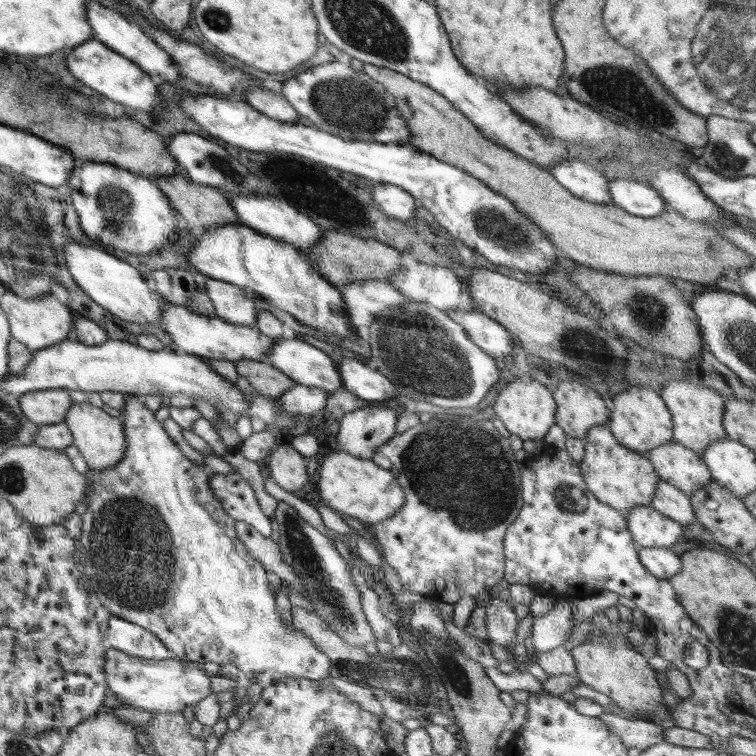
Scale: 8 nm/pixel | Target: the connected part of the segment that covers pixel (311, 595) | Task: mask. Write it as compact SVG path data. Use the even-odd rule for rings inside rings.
M277 502L276 513L272 518L275 538L285 563L292 566L295 574L301 578L304 590L300 594L314 605L313 612L346 644L365 648L366 644L376 643L377 638L361 604L360 590L354 584L343 550L335 547L329 538L300 518L290 504Z

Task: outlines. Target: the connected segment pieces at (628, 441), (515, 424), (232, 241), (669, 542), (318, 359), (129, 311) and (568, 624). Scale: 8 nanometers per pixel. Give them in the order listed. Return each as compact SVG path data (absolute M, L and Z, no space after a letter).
M630 387L613 399L614 411L611 412L608 427L614 438L624 447L638 453L650 451L673 440L673 422L671 412L662 397L647 387Z
M513 378L513 381L502 389L492 407L506 430L523 441L544 438L550 427L555 424L557 404L553 392L531 378Z
M228 223L202 231L187 260L193 272L244 287L250 293L266 298L272 306L288 312L300 324L347 338L356 333L348 318L340 288L327 281L313 267L309 256L293 244L260 234L242 223Z
M650 505L635 506L625 519L638 547L670 549L683 537L682 525L660 515Z
M300 336L294 340L277 339L267 354L267 362L296 384L321 388L330 394L343 387L337 362Z
M66 244L64 248L66 266L74 282L106 311L109 310L122 320L141 325L160 324L163 315L163 298L153 290L149 280L130 264L120 260L105 248L90 248L82 244Z
M560 600L556 606L545 613L542 617L536 617L532 624L532 644L536 651L544 652L553 648L563 646L564 642L568 642L572 634L572 628L575 626L573 621L573 606L569 600Z

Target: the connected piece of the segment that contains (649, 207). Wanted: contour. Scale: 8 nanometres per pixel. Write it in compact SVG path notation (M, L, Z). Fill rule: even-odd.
M610 179L609 189L613 204L634 216L652 218L670 210L661 194L646 182Z

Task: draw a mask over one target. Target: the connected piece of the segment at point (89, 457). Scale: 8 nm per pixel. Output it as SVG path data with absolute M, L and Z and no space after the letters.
M73 403L63 421L68 425L73 444L86 460L90 470L96 472L106 470L106 468L116 466L122 460L127 444L121 418L112 417L100 407L90 403Z

